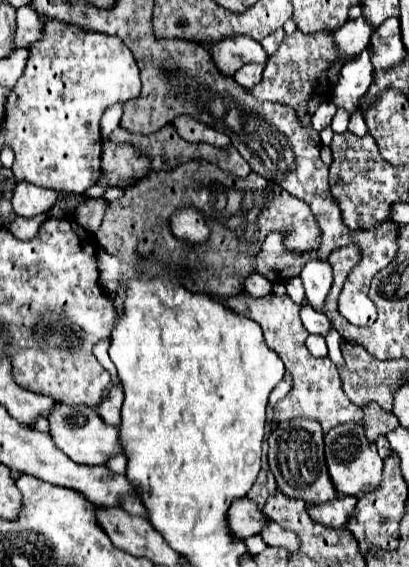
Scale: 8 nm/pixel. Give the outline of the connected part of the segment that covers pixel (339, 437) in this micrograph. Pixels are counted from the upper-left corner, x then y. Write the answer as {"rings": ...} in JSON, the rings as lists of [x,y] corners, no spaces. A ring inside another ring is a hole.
{"rings":[[[343,423],[335,429],[331,429],[325,435],[325,461],[327,461],[329,477],[331,477],[331,483],[335,485],[337,495],[361,497],[363,493],[369,493],[369,491],[377,489],[377,485],[381,483],[383,461],[377,455],[375,443],[367,441],[365,429],[361,425]]]}

